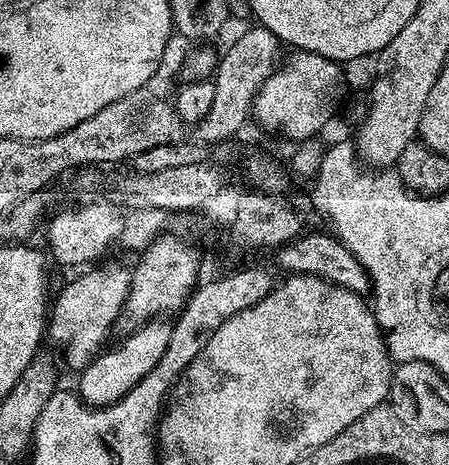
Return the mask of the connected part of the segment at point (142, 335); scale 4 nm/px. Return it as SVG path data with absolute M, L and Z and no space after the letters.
M167 319L147 321L132 328L132 333L120 345L112 344L104 348L90 364L78 370L77 392L80 399L92 409L104 409L105 406L117 403L122 397L129 395L129 391L133 391L133 387L137 387L137 383L141 383L141 379L145 379L145 375L149 375L149 371L153 371L157 363L161 363L161 355L165 355L165 347L169 347L171 327L172 322Z

